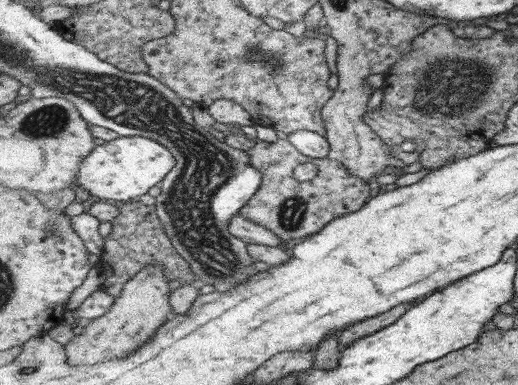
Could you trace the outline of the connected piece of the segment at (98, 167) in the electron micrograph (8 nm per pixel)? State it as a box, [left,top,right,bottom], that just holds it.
[76,137,176,201]

